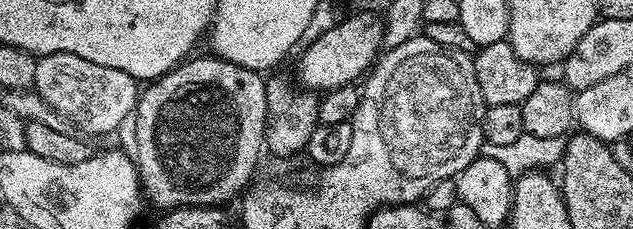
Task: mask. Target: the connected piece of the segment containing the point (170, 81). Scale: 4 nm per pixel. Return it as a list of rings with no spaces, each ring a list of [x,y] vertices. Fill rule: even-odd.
[[[211,53],[196,58],[189,57],[159,79],[151,80],[139,92],[136,103],[136,172],[140,174],[140,185],[147,202],[149,199],[159,209],[225,205],[249,186],[260,150],[263,152],[266,147],[268,84],[265,76],[259,71],[218,59]]]

